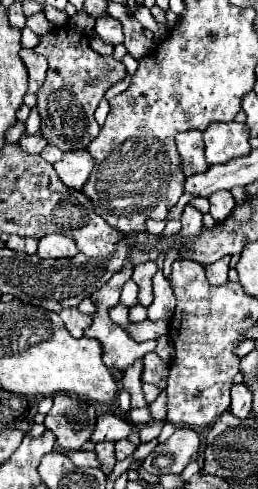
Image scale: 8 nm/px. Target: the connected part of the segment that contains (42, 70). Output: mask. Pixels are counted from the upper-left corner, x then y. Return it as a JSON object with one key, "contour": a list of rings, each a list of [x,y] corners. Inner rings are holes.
{"contour":[[[21,48],[19,52],[27,72],[29,72],[29,94],[37,94],[37,90],[41,88],[41,84],[45,82],[45,74],[47,74],[47,60],[45,56],[35,54],[33,50]]]}

